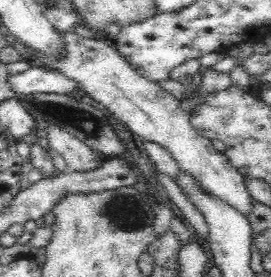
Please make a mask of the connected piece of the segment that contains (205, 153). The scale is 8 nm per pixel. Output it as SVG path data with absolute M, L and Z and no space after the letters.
M71 30L64 33L66 42L68 43L67 56L61 60L51 60L49 57L41 57L37 54L37 58L45 63L47 68L51 68L61 72L67 78L79 82L83 90L92 98L94 104L106 110L106 113L112 114L123 125L126 125L134 134L141 137L142 140L157 143L165 147L172 155L172 158L178 163L178 167L193 174L199 180L201 188L213 195L221 198L225 203L229 203L239 212L246 213L249 211L251 197L246 190L242 175L235 169L224 153L219 153L211 144L211 140L200 135L190 123L190 113L180 100L158 85L157 82L149 81L142 77L115 48L109 47L107 43L97 39L84 39L76 35Z

